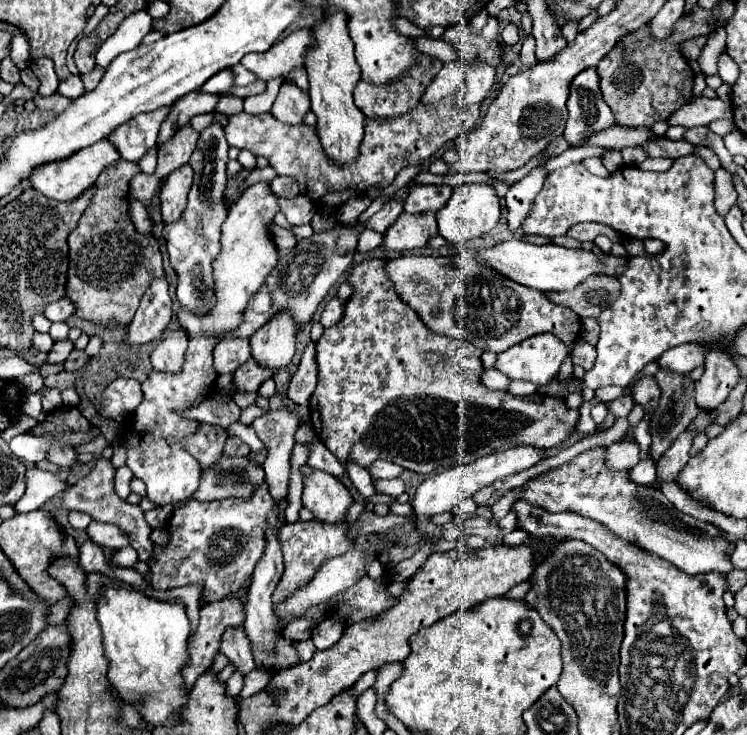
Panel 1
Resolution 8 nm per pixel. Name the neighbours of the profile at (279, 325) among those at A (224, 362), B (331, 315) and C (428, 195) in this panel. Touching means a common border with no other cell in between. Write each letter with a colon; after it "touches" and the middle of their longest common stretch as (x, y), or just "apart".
A: touches (248, 349)
B: apart
C: apart

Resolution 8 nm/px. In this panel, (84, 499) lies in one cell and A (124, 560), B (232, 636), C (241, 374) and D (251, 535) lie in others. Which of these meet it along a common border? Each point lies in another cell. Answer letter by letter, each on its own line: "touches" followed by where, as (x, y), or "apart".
A: touches (135, 551)
B: apart
C: apart
D: touches (151, 553)

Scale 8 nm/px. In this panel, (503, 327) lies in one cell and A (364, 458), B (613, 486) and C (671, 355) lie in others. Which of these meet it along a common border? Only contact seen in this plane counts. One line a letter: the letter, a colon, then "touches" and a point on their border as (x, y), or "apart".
A: touches (419, 316)
B: apart
C: apart

